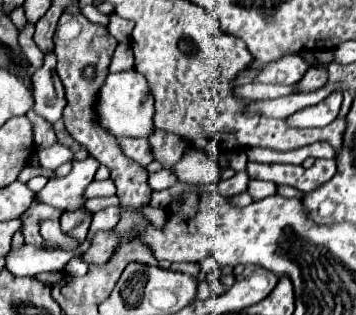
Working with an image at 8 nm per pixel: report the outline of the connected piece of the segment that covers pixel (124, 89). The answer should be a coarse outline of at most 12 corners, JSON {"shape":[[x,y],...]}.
{"shape":[[135,69],[109,73],[97,121],[115,137],[149,137],[153,93]]}

